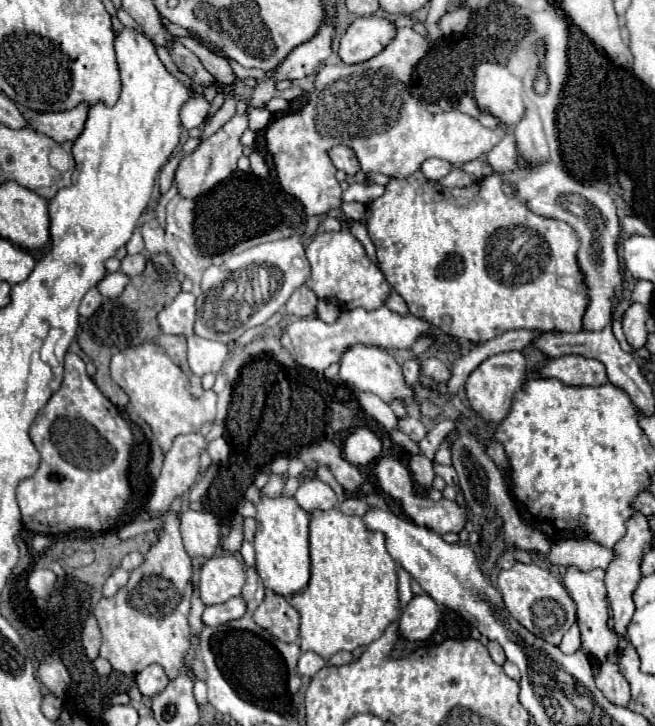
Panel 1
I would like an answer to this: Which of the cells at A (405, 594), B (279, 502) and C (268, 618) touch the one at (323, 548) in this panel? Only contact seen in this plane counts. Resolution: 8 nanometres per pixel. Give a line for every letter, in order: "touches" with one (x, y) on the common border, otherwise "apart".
A: touches (397, 589)
B: touches (309, 558)
C: touches (293, 607)

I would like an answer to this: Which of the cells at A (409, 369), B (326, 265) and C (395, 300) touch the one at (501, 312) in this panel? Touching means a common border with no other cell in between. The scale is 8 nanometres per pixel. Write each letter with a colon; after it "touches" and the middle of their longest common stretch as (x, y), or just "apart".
A: apart
B: touches (384, 276)
C: touches (402, 298)

